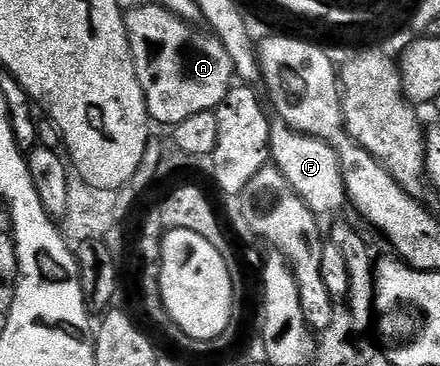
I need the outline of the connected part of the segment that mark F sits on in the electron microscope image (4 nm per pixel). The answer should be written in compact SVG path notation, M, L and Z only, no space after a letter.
M281 121L271 122L270 157L273 166L277 167L280 173L284 173L288 185L292 185L292 189L314 210L315 215L325 217L329 211L338 211L342 206L347 206L346 186L342 180L342 167L338 163L338 154L323 139L317 139L311 135L301 135L299 131L294 131Z

